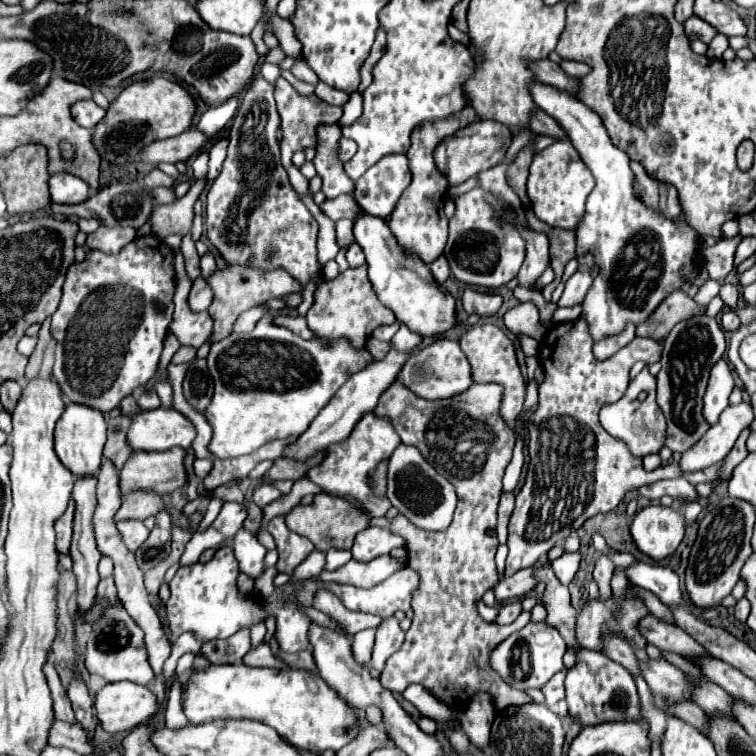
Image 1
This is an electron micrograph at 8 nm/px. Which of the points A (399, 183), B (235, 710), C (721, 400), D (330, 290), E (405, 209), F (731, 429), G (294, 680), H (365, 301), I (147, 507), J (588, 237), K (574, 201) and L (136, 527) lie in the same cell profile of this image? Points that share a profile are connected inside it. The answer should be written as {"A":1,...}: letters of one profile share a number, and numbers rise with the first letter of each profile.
{"A":1,"B":2,"C":3,"D":4,"E":5,"F":6,"G":2,"H":4,"I":7,"J":8,"K":9,"L":10}

